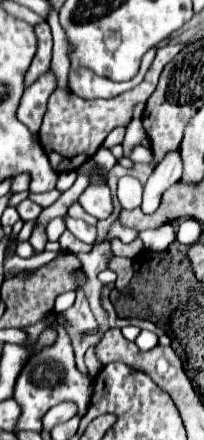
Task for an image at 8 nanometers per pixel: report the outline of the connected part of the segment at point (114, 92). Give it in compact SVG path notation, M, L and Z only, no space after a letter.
M151 47L151 49L145 53L145 57L143 57L143 61L141 61L139 73L137 73L131 81L127 81L127 83L115 83L115 81L111 81L111 79L105 79L105 77L99 77L99 75L95 75L95 73L91 73L91 71L79 69L79 71L71 71L71 73L69 73L69 87L71 87L71 91L73 91L75 95L79 95L79 97L87 100L117 97L119 93L137 87L137 85L145 79L147 71L149 71L149 67L151 67L151 63L153 63L153 59L155 59L155 51L157 51L157 47Z

